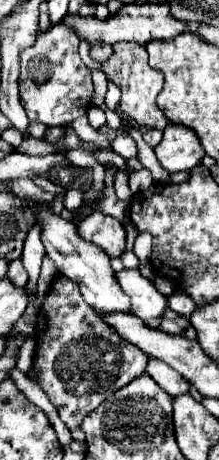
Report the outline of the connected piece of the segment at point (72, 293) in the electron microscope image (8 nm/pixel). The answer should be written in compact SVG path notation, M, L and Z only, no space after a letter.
M64 275L56 277L56 281L50 287L48 299L44 303L44 317L46 317L46 327L44 331L38 333L38 345L34 351L34 367L38 369L38 381L44 393L48 395L50 403L58 409L60 419L66 423L68 429L80 427L84 417L92 413L102 401L106 401L110 395L114 395L118 389L128 385L132 379L144 373L146 367L146 355L134 347L132 343L120 339L112 327L104 325L104 321L84 303L84 297L80 295L76 283L70 279L64 279Z

